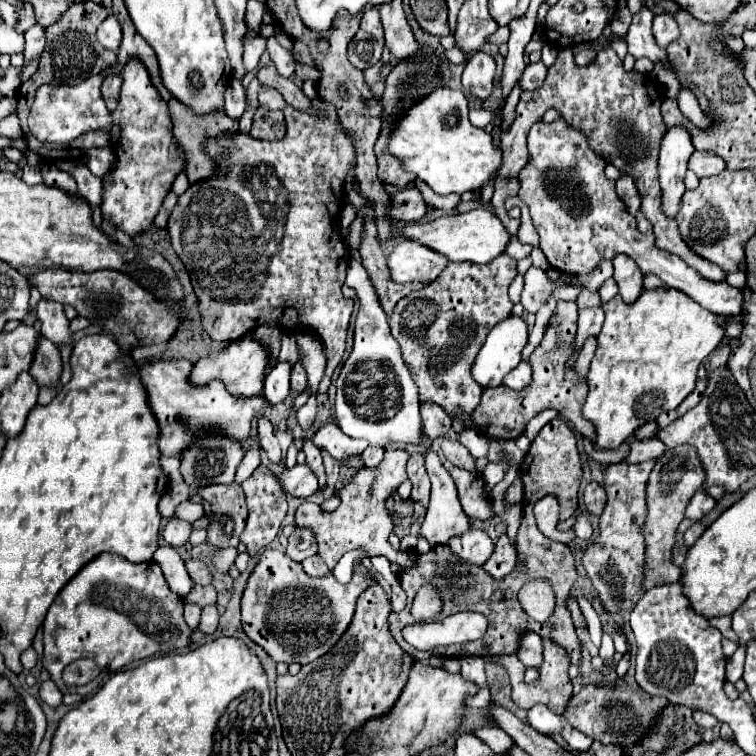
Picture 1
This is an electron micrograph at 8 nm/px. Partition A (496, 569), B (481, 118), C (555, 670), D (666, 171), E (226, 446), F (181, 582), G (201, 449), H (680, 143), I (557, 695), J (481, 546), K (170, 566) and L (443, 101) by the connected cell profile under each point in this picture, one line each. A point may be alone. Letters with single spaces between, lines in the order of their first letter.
A
B
C I
D H
E G
F K
J
L

